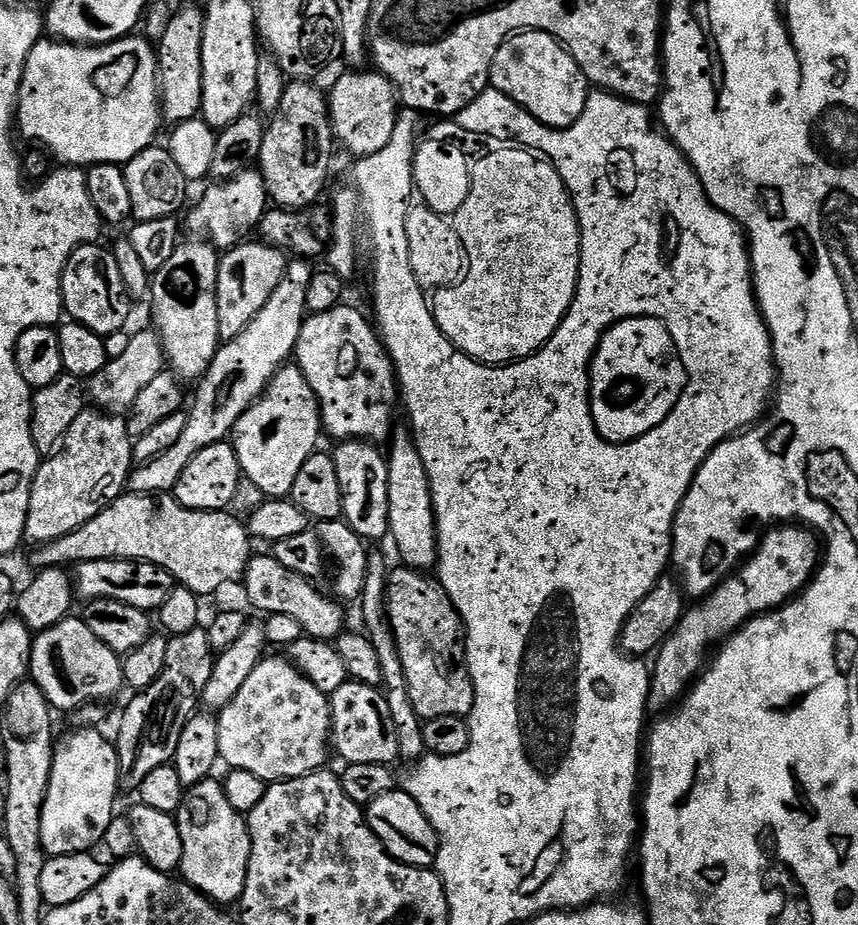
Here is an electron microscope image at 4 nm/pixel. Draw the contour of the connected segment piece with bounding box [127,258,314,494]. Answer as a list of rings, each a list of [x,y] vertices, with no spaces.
[[[304,258],[289,259],[282,274],[282,282],[274,286],[274,294],[270,294],[266,306],[262,306],[262,310],[254,314],[242,334],[221,343],[220,349],[214,354],[214,362],[210,362],[206,374],[198,381],[200,389],[196,392],[192,408],[190,404],[187,409],[188,421],[186,430],[182,430],[182,438],[178,438],[178,442],[174,442],[170,450],[133,467],[127,483],[133,493],[171,493],[178,478],[182,478],[182,470],[190,466],[190,458],[194,458],[198,450],[206,450],[206,446],[227,441],[238,418],[242,418],[250,405],[268,389],[268,383],[276,376],[276,371],[293,359],[298,334],[309,315],[306,294],[310,290],[314,268],[308,264],[311,263]]]

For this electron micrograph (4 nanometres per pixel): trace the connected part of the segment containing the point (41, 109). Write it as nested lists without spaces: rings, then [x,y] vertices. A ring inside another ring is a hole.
[[[140,34],[124,37],[123,40],[115,40],[109,44],[99,46],[85,46],[83,44],[70,44],[67,42],[53,42],[48,38],[41,38],[30,50],[26,58],[26,66],[20,83],[20,93],[16,103],[15,127],[28,140],[37,140],[39,146],[49,157],[57,156],[59,163],[64,166],[83,168],[85,170],[94,164],[129,164],[134,157],[142,154],[142,150],[153,147],[157,143],[156,135],[162,125],[162,113],[160,111],[160,71],[156,65],[156,48],[148,40],[143,40]]]

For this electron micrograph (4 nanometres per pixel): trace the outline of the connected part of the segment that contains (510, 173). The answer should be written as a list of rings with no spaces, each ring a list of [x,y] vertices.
[[[519,146],[493,148],[496,148],[493,152],[486,153],[480,161],[471,165],[472,184],[469,186],[469,193],[454,215],[454,227],[466,257],[466,271],[462,279],[451,287],[435,289],[430,307],[436,325],[459,352],[465,352],[471,360],[476,360],[479,364],[503,366],[533,356],[539,348],[543,348],[545,342],[559,330],[564,315],[570,310],[572,300],[576,297],[576,283],[580,277],[580,223],[576,217],[576,207],[572,205],[572,195],[568,193],[568,187],[562,182],[558,170],[550,161],[544,159],[543,155],[529,152]]]

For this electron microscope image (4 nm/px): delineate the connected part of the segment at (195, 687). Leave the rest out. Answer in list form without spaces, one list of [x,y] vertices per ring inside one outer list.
[[[203,628],[186,630],[186,634],[178,634],[169,639],[166,646],[166,666],[162,666],[162,674],[158,674],[156,681],[145,692],[137,692],[131,697],[133,700],[129,702],[128,709],[120,720],[120,733],[114,736],[120,763],[120,788],[123,791],[135,793],[142,782],[146,782],[146,774],[158,770],[158,766],[172,763],[174,750],[178,750],[178,738],[182,738],[186,722],[201,707],[206,682],[210,682],[213,659],[210,638]]]

